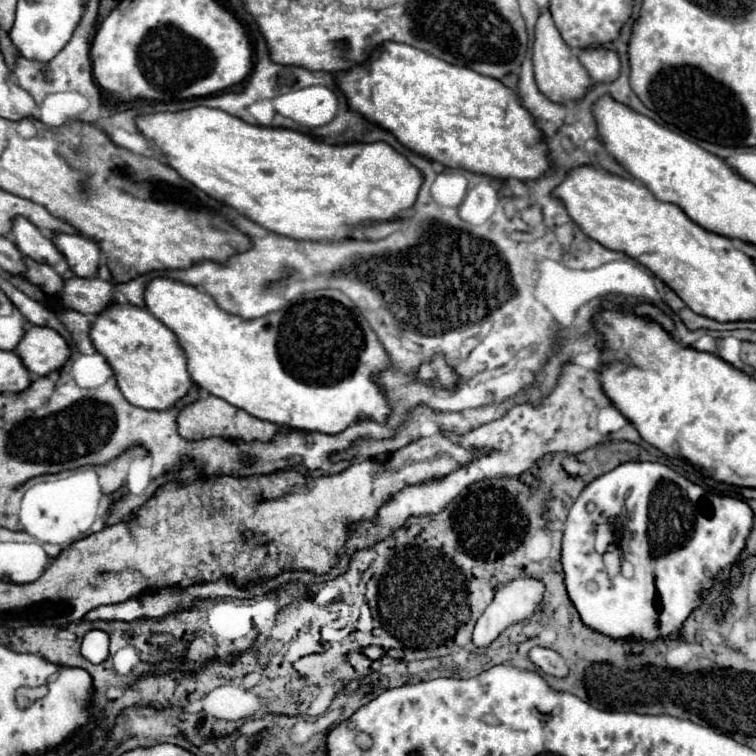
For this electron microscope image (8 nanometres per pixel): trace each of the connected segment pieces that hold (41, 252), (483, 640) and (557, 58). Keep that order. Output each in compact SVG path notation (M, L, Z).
M14 217L10 233L12 233L12 241L22 251L22 255L34 261L56 265L62 259L62 253L56 249L50 237L46 237L46 233L34 227L26 217Z
M534 575L518 577L518 579L510 581L510 583L506 583L502 589L496 591L492 603L486 607L486 611L476 621L474 637L472 637L474 639L474 645L476 647L488 647L500 635L500 631L504 631L506 627L510 627L514 623L520 623L524 619L530 619L536 613L542 597L544 597L544 583L538 577L534 577Z
M542 11L538 15L536 27L534 27L534 45L532 45L532 63L534 63L534 75L538 89L552 101L576 101L582 99L586 89L592 85L590 75L586 75L586 69L578 63L578 57L574 55L574 49L568 47L568 43L562 39L560 31L554 25L554 19L550 11Z

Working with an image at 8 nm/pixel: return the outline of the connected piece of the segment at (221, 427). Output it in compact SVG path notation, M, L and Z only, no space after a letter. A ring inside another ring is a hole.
M204 395L202 399L188 403L186 407L180 409L178 417L178 433L186 439L200 439L200 437L212 437L212 435L220 435L220 437L240 437L244 441L270 441L274 437L276 431L282 431L282 427L270 423L270 421L262 421L230 403L226 403L220 397L214 395Z

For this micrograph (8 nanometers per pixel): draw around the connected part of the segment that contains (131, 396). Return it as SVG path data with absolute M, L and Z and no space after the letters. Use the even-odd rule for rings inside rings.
M110 303L94 317L90 327L92 345L106 357L114 369L122 395L142 409L170 409L186 395L190 375L186 371L186 355L180 349L174 333L160 323L148 309L130 303Z

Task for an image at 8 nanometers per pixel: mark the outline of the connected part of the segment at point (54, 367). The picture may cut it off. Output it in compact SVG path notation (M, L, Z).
M34 325L26 329L14 353L22 359L24 367L38 377L58 371L70 357L68 343L54 329Z

